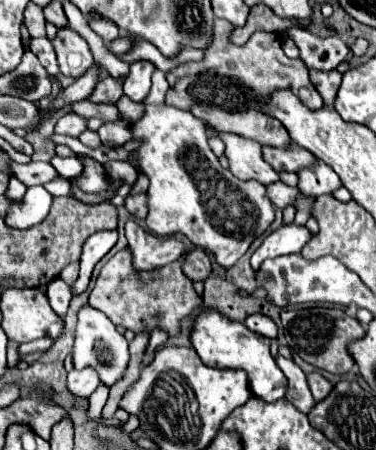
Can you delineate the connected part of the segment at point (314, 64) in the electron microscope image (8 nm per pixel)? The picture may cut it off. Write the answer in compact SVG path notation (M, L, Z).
M292 28L286 36L290 36L296 42L300 50L300 60L306 64L308 70L336 70L338 64L342 64L350 52L346 42L336 34L320 38L308 30Z

